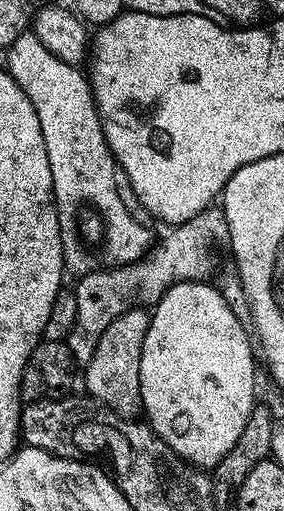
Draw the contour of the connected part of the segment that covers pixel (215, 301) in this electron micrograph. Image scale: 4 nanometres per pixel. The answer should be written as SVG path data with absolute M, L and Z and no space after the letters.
M210 283L206 284L202 293L198 293L198 297L194 297L194 317L158 317L153 312L149 316L150 326L147 329L147 334L144 335L143 350L140 354L140 369L166 369L166 417L156 417L148 424L155 435L160 437L177 457L184 458L191 465L203 471L213 470L214 466L220 463L220 459L224 455L228 455L228 451L232 451L232 447L236 447L236 439L240 439L240 431L244 431L244 426L248 424L248 415L252 415L252 411L256 407L256 401L254 401L254 351L256 355L256 349L255 346L254 349L250 346L250 339L252 343L251 334L233 315L219 290Z

